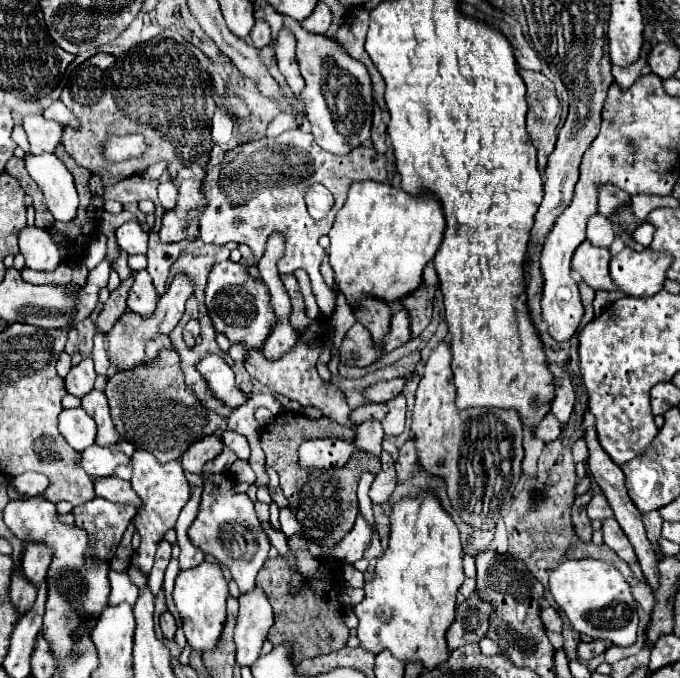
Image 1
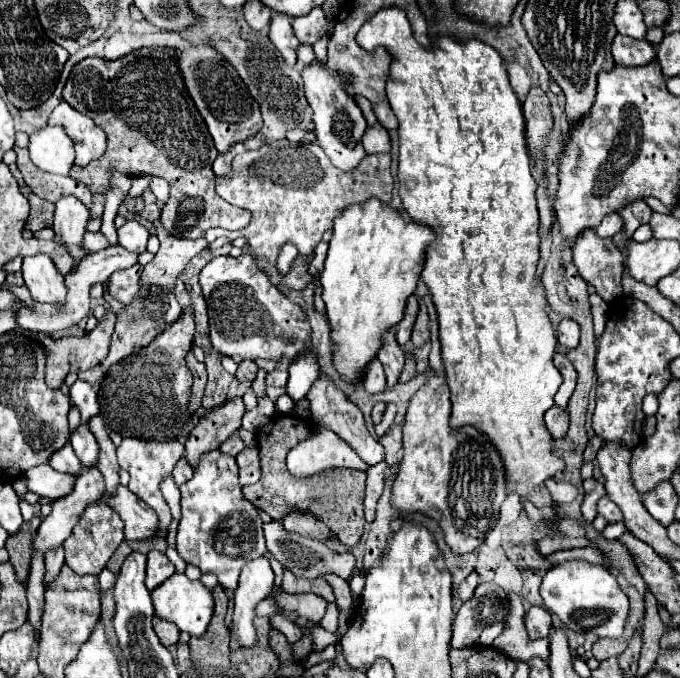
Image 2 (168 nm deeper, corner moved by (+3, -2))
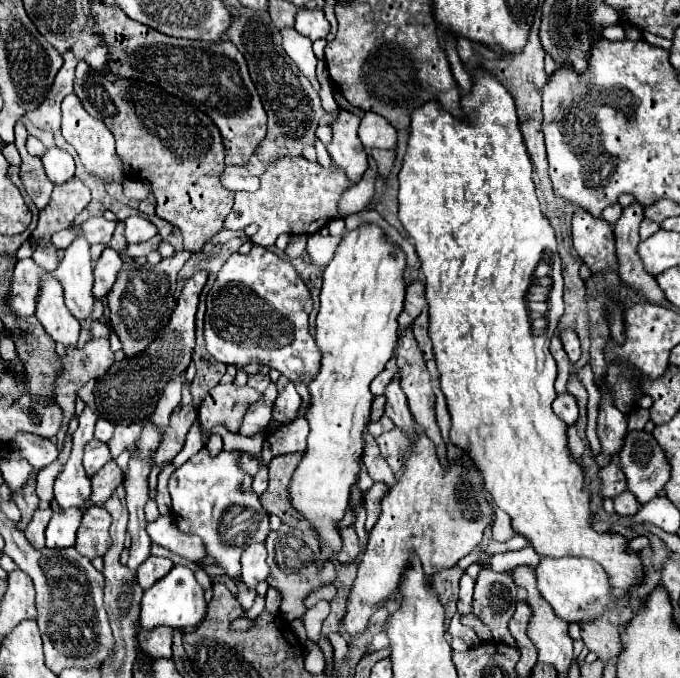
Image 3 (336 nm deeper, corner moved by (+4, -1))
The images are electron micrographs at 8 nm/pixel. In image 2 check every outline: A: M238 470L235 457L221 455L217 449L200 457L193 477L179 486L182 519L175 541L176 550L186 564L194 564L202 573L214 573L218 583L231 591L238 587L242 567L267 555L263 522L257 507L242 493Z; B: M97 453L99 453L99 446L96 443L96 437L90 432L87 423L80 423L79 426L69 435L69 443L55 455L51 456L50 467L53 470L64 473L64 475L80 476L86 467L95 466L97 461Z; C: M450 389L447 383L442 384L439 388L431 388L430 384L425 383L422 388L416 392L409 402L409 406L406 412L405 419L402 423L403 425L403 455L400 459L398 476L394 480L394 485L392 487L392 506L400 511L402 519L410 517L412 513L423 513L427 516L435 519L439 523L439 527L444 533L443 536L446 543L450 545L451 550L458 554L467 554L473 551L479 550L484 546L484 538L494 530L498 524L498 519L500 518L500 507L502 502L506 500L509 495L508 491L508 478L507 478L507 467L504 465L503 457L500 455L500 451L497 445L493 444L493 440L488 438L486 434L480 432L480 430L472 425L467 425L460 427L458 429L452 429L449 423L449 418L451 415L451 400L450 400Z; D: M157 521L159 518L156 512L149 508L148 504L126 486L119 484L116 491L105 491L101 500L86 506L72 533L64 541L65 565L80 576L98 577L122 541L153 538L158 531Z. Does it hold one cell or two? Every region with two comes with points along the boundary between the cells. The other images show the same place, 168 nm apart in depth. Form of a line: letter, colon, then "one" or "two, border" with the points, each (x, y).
A: one
B: two, border (69, 443), (72, 451), (86, 466)
C: one
D: two, border (101, 500), (123, 522), (125, 538)

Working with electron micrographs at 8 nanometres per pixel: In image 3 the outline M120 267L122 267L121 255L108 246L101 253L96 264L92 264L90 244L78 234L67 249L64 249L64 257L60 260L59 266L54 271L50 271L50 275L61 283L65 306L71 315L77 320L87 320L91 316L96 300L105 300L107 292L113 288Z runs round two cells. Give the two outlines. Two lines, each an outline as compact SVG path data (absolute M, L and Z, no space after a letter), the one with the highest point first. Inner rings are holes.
M77 235L71 244L64 249L64 257L59 266L50 275L61 283L64 291L64 302L68 311L77 320L87 320L94 309L96 298L92 290L94 286L94 264L91 260L90 244L81 235Z
M106 246L106 249L101 253L99 260L94 265L92 293L96 300L105 300L107 292L111 291L115 280L117 280L120 267L122 267L121 255Z

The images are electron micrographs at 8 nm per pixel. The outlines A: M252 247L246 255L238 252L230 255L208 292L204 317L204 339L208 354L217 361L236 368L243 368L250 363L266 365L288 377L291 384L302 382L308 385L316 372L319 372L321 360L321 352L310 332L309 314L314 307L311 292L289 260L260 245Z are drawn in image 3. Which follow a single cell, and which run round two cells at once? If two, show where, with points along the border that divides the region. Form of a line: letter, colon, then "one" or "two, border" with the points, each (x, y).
A: one

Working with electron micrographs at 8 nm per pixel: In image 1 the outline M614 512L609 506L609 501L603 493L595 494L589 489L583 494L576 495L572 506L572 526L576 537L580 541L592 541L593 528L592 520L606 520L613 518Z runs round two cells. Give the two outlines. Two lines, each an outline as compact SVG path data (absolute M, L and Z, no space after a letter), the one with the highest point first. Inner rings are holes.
M589 489L583 494L576 495L573 501L572 526L574 526L574 532L576 533L576 537L580 538L580 541L592 541L592 533L594 531L591 526L592 520L589 519L589 515L587 514L587 505L595 495L595 492Z
M598 493L593 496L592 500L587 505L587 514L590 520L606 520L613 518L614 512L609 506L609 501L603 493Z

